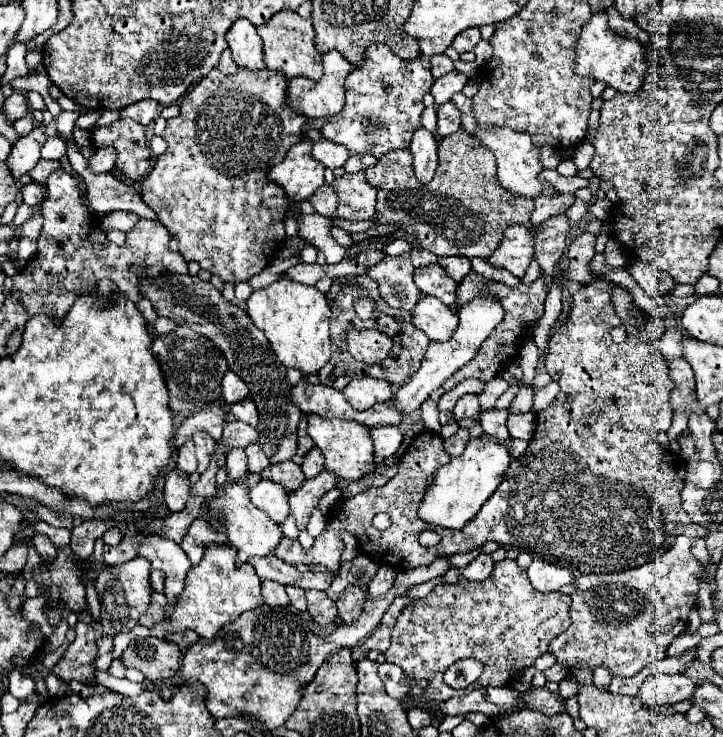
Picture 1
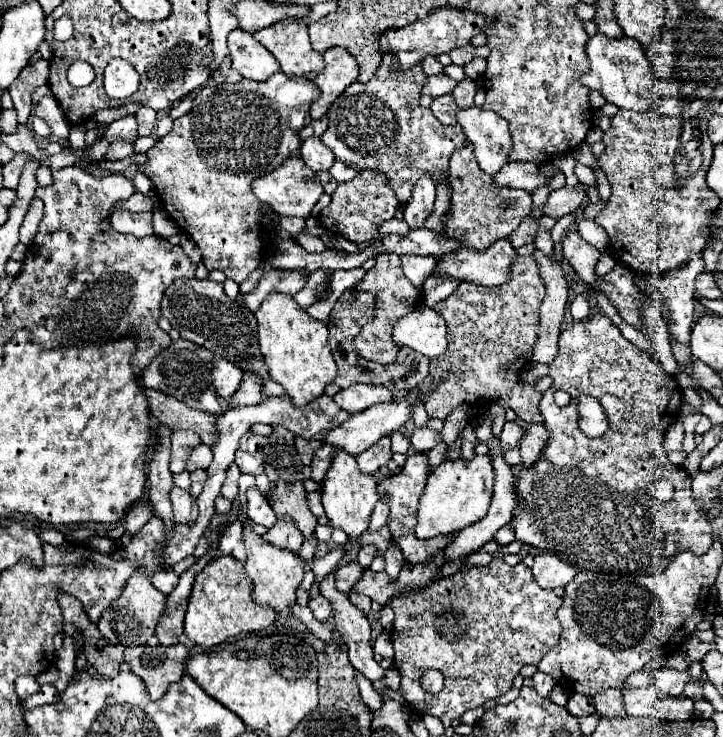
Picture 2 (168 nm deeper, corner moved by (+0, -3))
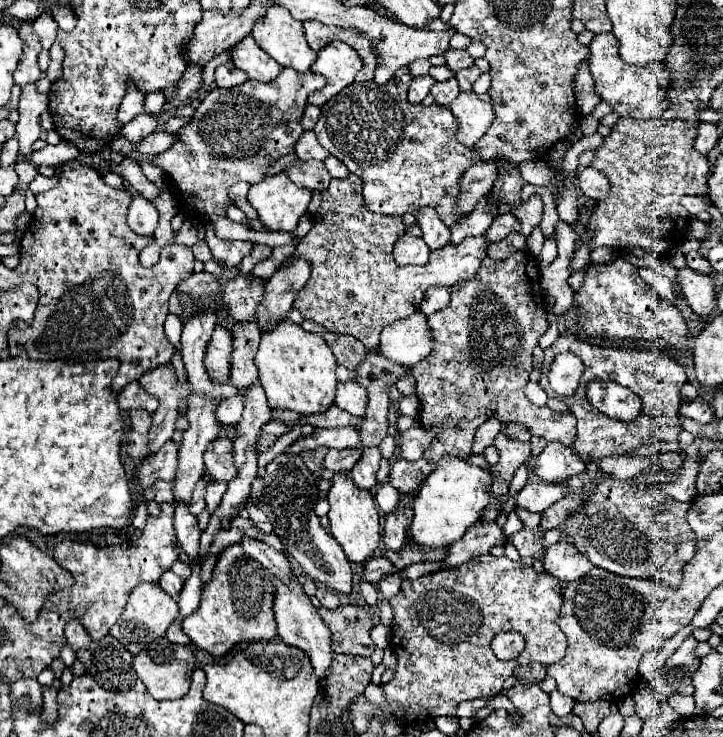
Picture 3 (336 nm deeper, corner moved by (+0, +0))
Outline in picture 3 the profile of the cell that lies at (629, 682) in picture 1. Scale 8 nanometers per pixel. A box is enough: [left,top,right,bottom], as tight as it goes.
[668,694,695,717]

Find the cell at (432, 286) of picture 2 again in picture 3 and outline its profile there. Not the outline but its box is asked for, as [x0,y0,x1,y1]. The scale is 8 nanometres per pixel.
[421,286,449,316]

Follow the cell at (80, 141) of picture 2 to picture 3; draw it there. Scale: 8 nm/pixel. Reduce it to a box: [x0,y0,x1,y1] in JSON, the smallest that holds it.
[153,68,325,268]

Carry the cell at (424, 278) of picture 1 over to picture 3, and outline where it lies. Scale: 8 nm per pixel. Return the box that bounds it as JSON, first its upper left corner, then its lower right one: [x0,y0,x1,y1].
[393,234,431,266]

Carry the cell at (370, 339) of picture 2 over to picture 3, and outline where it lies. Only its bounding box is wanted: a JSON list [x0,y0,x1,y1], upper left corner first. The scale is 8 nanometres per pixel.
[293,174,489,350]

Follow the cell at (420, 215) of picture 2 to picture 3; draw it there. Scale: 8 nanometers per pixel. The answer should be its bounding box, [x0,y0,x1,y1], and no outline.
[417,206,449,250]

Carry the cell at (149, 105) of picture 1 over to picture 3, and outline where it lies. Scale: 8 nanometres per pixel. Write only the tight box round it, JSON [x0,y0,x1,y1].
[121,114,157,142]

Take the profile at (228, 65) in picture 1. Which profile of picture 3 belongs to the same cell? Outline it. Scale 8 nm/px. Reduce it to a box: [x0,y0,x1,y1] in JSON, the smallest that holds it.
[215,62,247,88]

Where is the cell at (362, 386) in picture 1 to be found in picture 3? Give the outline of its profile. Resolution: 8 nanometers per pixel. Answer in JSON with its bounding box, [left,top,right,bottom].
[335,382,367,416]

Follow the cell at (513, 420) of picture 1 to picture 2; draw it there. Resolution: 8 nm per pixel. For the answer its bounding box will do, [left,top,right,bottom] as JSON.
[521,423,547,465]

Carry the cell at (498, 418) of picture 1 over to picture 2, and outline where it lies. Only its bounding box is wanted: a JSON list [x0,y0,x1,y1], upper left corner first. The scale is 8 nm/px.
[499,421,523,451]

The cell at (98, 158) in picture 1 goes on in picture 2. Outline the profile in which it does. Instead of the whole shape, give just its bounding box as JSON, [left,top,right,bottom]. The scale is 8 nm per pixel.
[107,141,135,161]

